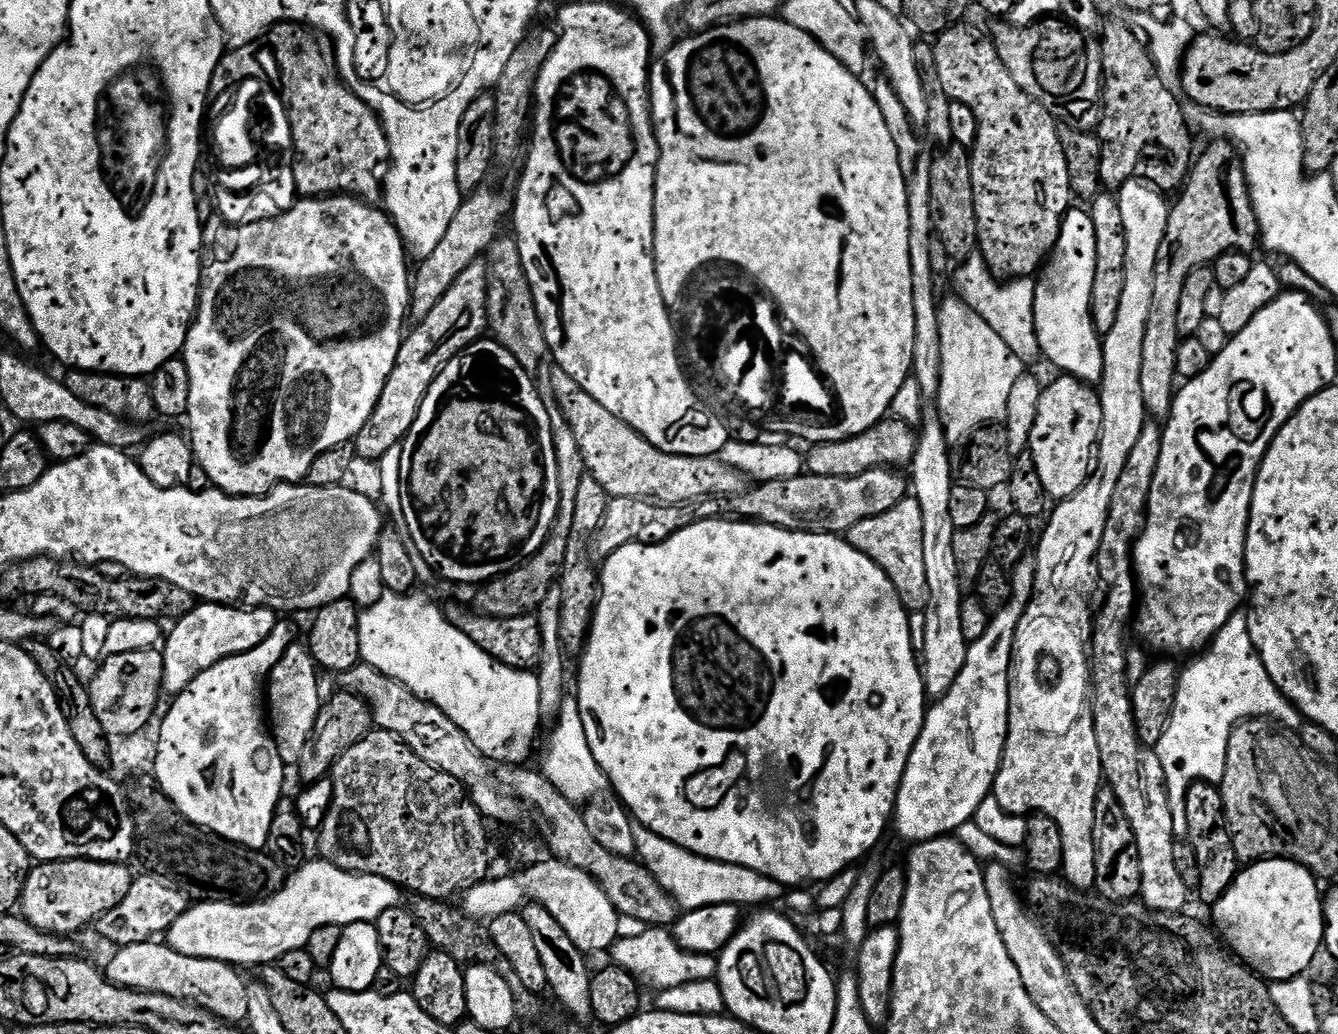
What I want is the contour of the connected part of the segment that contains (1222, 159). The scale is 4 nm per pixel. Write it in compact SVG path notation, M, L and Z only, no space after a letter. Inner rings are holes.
M1220 138L1204 153L1199 153L1191 173L1179 193L1180 201L1171 205L1166 234L1158 250L1158 266L1154 266L1154 306L1150 306L1150 322L1146 324L1146 342L1142 344L1142 398L1149 417L1167 418L1178 391L1178 346L1182 339L1178 330L1178 301L1186 278L1196 268L1211 265L1227 252L1255 253L1261 243L1258 218L1248 192L1244 161L1235 144Z

